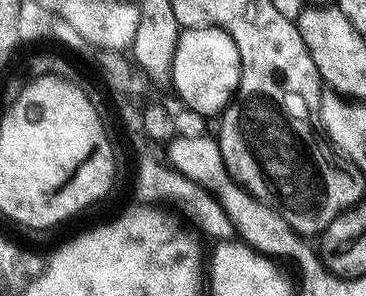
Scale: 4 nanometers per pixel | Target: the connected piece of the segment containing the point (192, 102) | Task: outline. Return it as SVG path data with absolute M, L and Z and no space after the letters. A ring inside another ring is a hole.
M191 26L182 29L173 61L171 83L177 94L197 114L220 115L233 101L241 84L241 57L235 40L217 26Z

